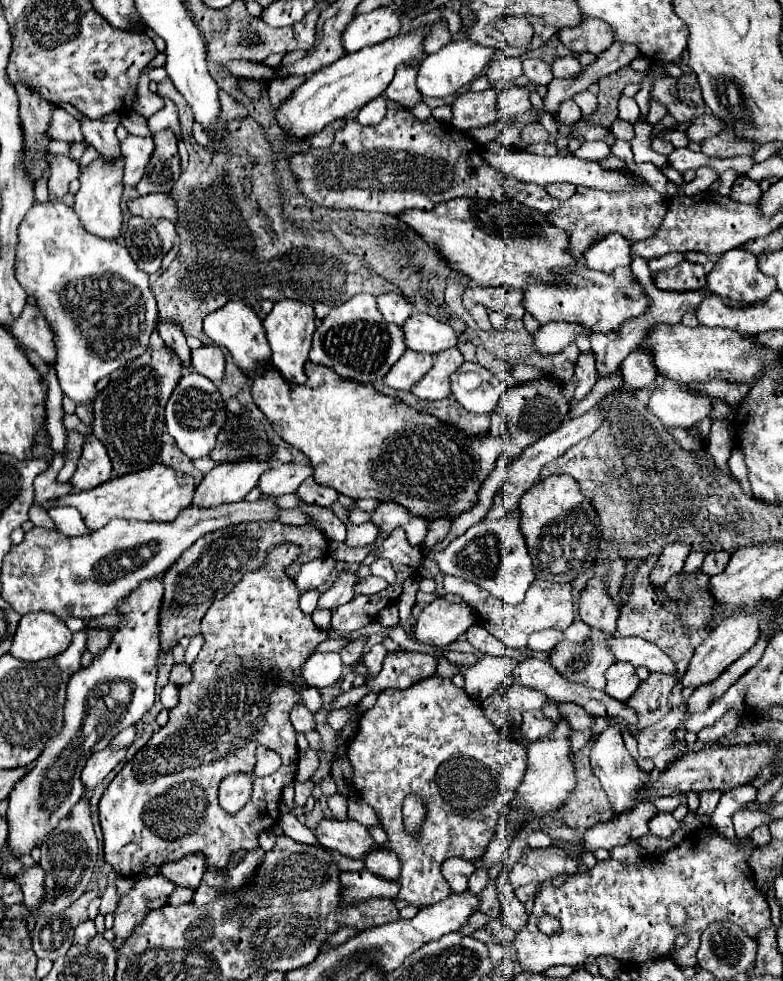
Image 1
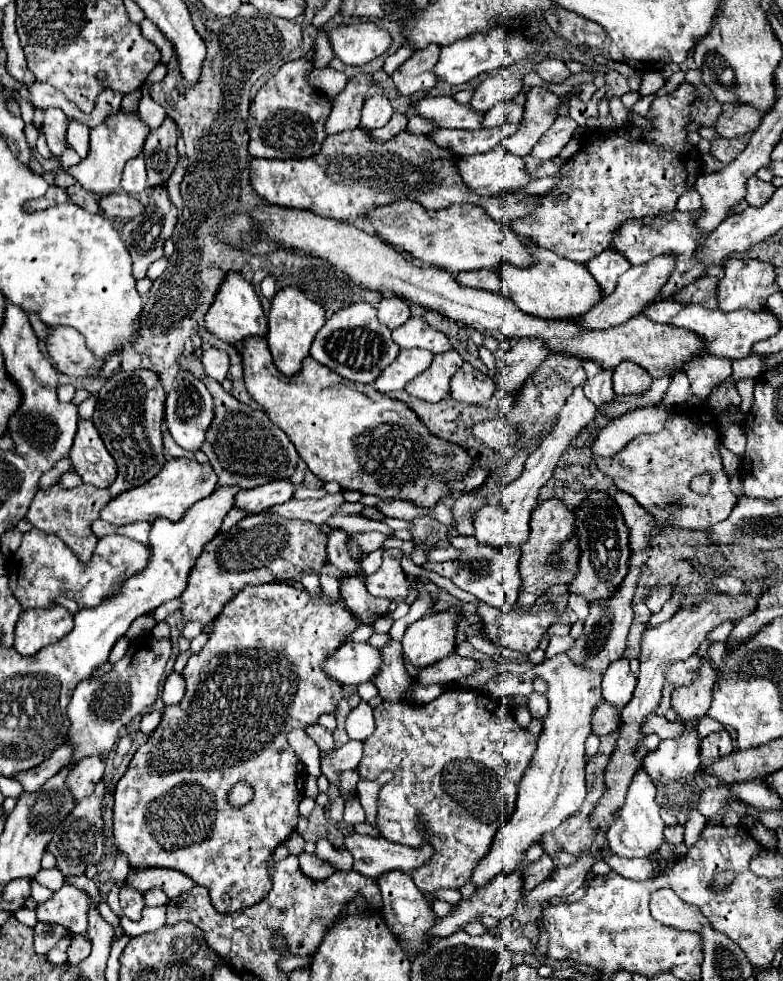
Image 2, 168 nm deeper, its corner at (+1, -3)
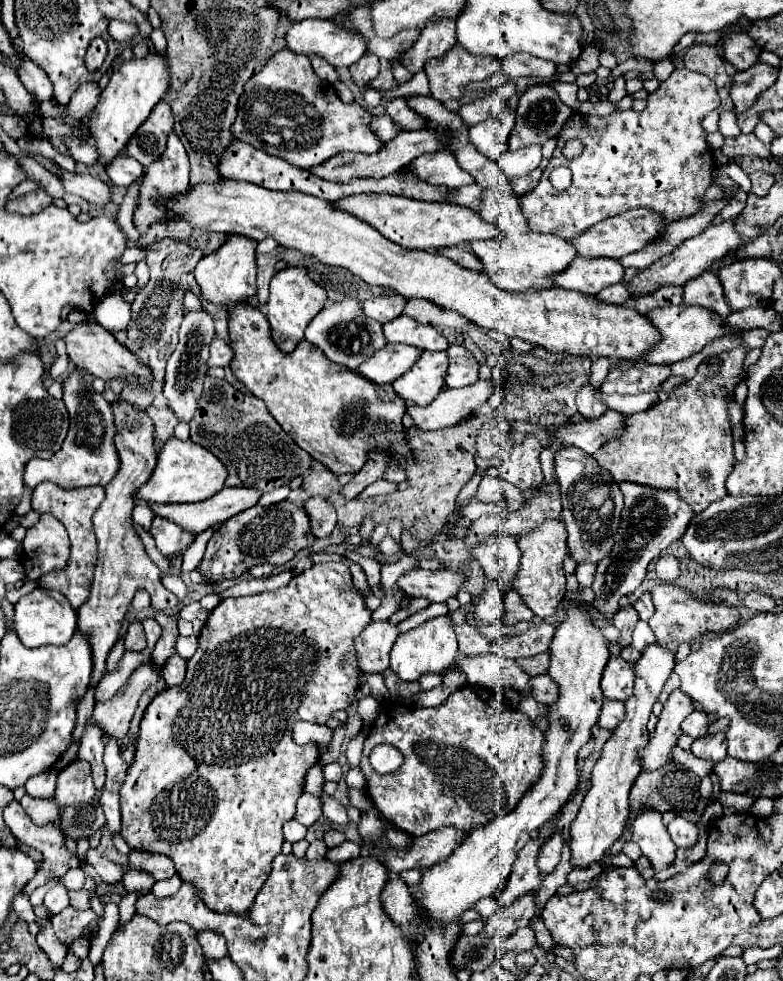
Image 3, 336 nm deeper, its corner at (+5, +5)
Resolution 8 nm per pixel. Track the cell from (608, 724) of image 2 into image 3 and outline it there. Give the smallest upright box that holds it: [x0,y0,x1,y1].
[570,641,676,867]

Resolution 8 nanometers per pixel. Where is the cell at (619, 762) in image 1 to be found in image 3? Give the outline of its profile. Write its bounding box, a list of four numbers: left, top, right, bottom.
[626,807,676,871]

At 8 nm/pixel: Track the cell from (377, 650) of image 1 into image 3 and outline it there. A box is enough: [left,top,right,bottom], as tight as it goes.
[398,569,464,603]

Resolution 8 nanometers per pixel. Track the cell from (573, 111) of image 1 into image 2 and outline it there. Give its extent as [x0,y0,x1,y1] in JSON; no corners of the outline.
[532,117,576,161]

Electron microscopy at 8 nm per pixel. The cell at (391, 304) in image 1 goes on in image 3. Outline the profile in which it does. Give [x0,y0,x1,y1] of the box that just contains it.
[362,293,406,323]

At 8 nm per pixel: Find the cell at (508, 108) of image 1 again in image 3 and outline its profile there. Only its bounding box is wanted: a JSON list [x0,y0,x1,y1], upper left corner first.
[468,107,516,161]

